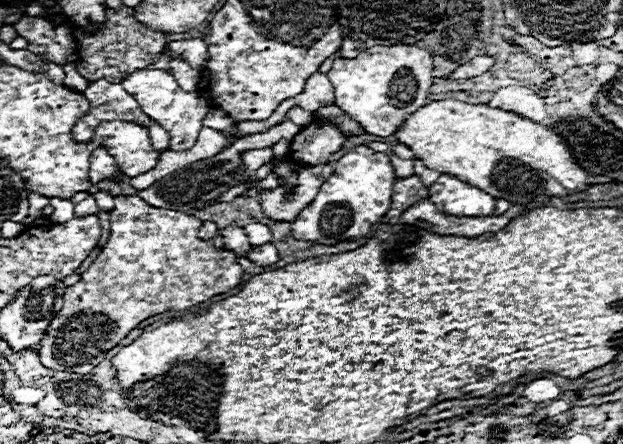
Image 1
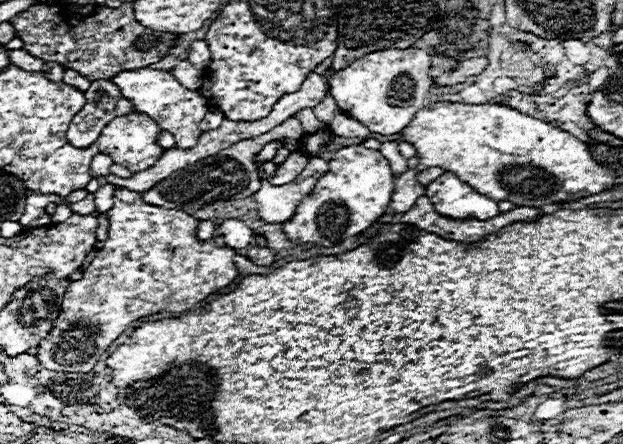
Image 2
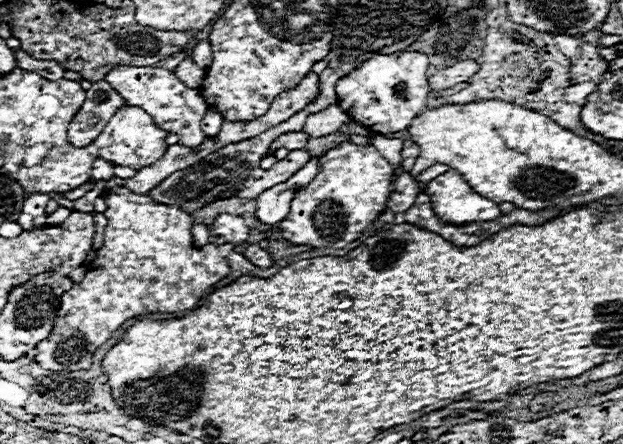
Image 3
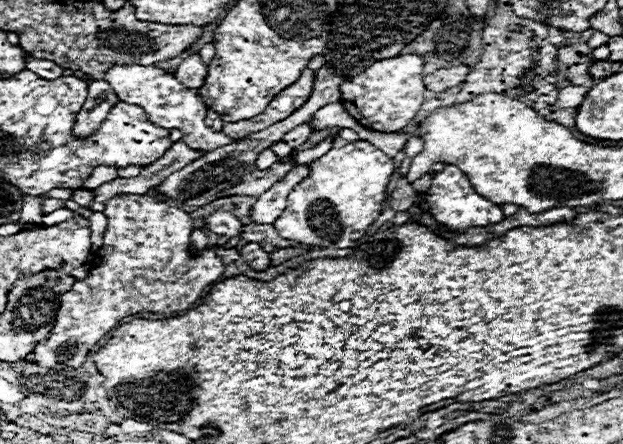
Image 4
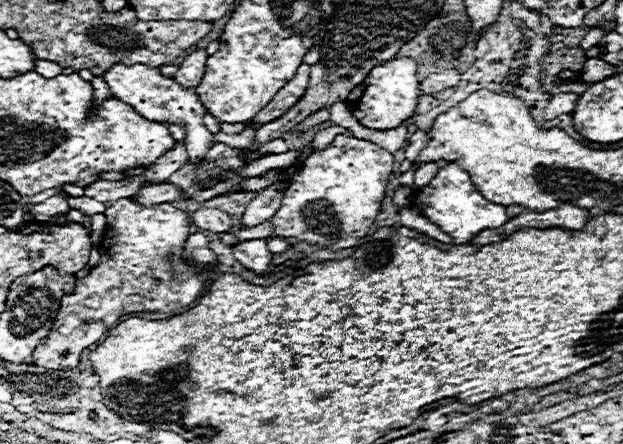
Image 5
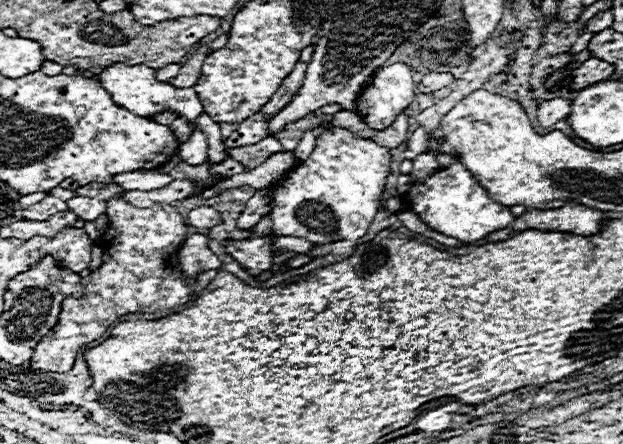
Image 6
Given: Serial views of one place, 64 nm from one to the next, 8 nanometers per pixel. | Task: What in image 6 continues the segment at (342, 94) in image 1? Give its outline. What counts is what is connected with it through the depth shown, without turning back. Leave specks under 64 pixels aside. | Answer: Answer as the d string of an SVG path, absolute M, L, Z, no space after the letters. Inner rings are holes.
M390 64L374 72L374 82L358 96L358 114L374 130L392 126L396 116L414 98L412 70L406 64Z

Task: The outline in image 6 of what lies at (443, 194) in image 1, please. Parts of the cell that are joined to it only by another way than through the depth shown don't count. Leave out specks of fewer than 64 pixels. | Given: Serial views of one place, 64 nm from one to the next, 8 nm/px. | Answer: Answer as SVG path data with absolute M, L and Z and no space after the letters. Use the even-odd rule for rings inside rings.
M460 162L434 172L422 184L412 184L412 188L406 192L406 200L408 200L410 210L416 212L416 216L428 228L432 228L444 236L458 238L466 244L486 238L490 232L502 230L516 220L516 216L510 212L510 208L502 206L500 202L494 202L490 198L490 194L486 192L486 188Z

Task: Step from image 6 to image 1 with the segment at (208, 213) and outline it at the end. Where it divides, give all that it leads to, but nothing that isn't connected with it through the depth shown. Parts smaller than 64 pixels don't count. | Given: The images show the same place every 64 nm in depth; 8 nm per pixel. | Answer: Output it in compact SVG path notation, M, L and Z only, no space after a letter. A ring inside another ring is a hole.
M228 224L226 228L220 228L218 234L224 238L224 248L232 250L236 256L244 256L250 250L250 242L242 226Z

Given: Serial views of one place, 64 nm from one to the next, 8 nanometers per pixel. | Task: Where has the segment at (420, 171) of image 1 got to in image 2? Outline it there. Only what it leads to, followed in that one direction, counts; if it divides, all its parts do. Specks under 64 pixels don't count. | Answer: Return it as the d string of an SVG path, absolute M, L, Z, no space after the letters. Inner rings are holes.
M428 168L428 170L418 172L418 174L416 174L416 178L418 178L418 182L420 182L422 186L428 186L428 184L430 184L434 178L438 178L442 172L444 172L442 168Z

